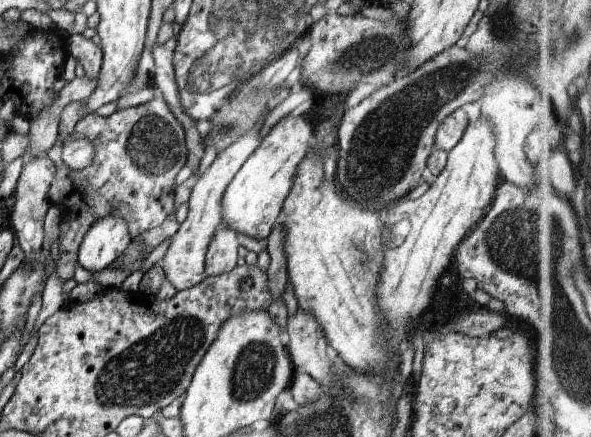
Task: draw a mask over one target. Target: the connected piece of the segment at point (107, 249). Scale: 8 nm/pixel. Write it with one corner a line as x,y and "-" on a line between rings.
116,214
97,219
86,230
79,245
77,261
91,273
107,268
131,243
127,221

